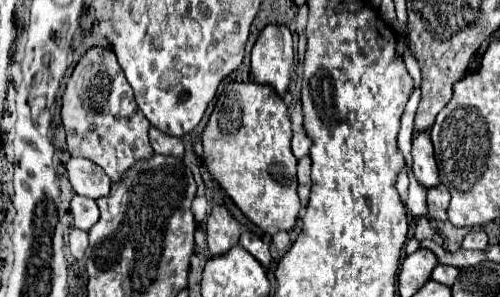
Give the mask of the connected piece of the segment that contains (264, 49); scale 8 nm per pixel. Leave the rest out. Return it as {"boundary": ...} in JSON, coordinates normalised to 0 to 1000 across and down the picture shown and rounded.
{"boundary":[[[532,84],[504,158],[504,253],[512,279],[540,286],[556,320],[568,320],[584,259],[584,111],[568,84]]]}

